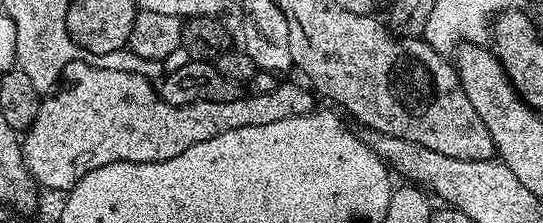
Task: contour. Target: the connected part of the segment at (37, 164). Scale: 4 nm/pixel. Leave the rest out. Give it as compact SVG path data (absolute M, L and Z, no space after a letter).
M77 60L66 64L62 81L55 87L54 92L41 101L38 116L23 135L24 162L33 180L45 191L48 189L67 192L81 178L106 164L170 160L186 152L186 148L194 148L194 144L202 144L202 140L222 136L222 132L230 132L234 128L274 124L278 120L290 120L303 114L311 114L314 110L314 94L307 85L304 86L299 86L296 82L284 82L273 90L264 90L261 94L250 95L249 98L241 96L225 102L202 100L178 106L166 104L166 100L160 98L160 91L154 82L152 86L151 80L140 74L115 70L112 66L91 66L88 62Z

